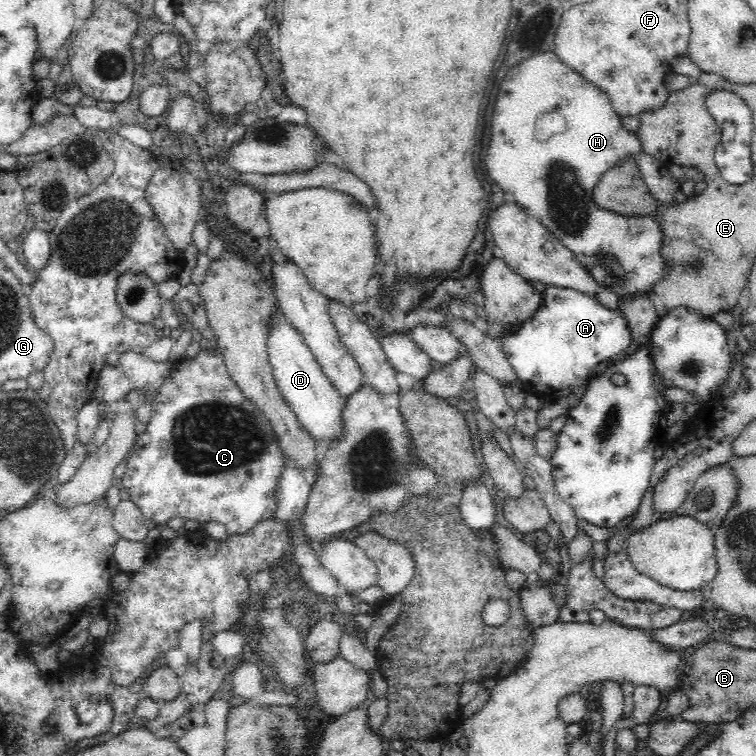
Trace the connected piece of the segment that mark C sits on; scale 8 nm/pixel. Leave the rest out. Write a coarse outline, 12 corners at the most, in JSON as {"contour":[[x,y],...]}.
{"contour":[[221,350],[175,362],[119,481],[247,534],[285,459]]}

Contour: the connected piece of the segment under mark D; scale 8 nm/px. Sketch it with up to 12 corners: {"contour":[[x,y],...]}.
{"contour":[[282,311],[267,353],[282,399],[314,442],[340,441],[341,394]]}

